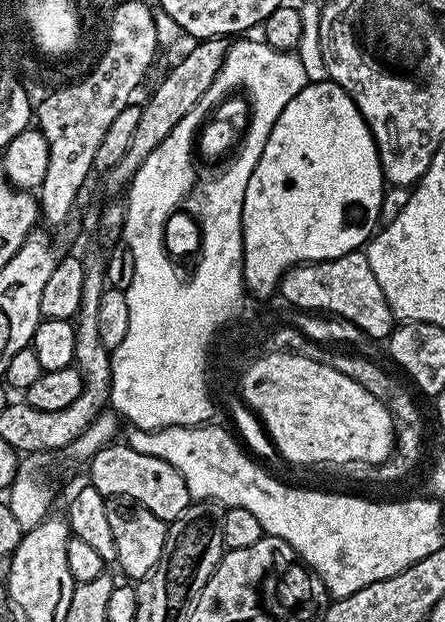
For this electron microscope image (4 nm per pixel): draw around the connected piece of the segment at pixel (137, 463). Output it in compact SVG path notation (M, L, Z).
M109 444L101 448L86 462L88 467L87 481L105 498L126 496L130 500L138 500L158 520L165 524L172 522L189 506L186 480L182 480L182 472L178 468L166 464L166 460L158 460L158 456L146 456L143 452L134 452L127 444Z

